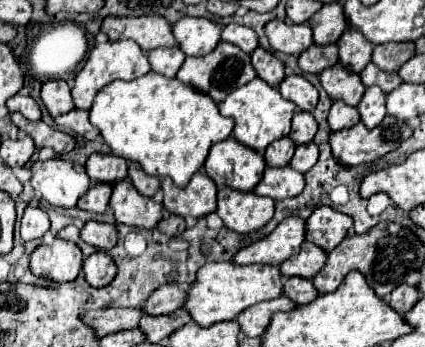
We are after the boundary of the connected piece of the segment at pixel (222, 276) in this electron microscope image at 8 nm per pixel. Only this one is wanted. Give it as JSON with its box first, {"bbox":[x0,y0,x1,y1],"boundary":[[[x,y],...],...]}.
{"bbox":[183,262,283,326],"boundary":[[[209,262],[203,268],[199,268],[195,282],[187,290],[183,310],[189,312],[189,316],[199,326],[211,326],[223,320],[235,320],[239,312],[245,308],[263,302],[273,300],[281,296],[281,284],[283,276],[277,266],[267,264],[251,264],[251,266],[237,266],[233,262]]]}

